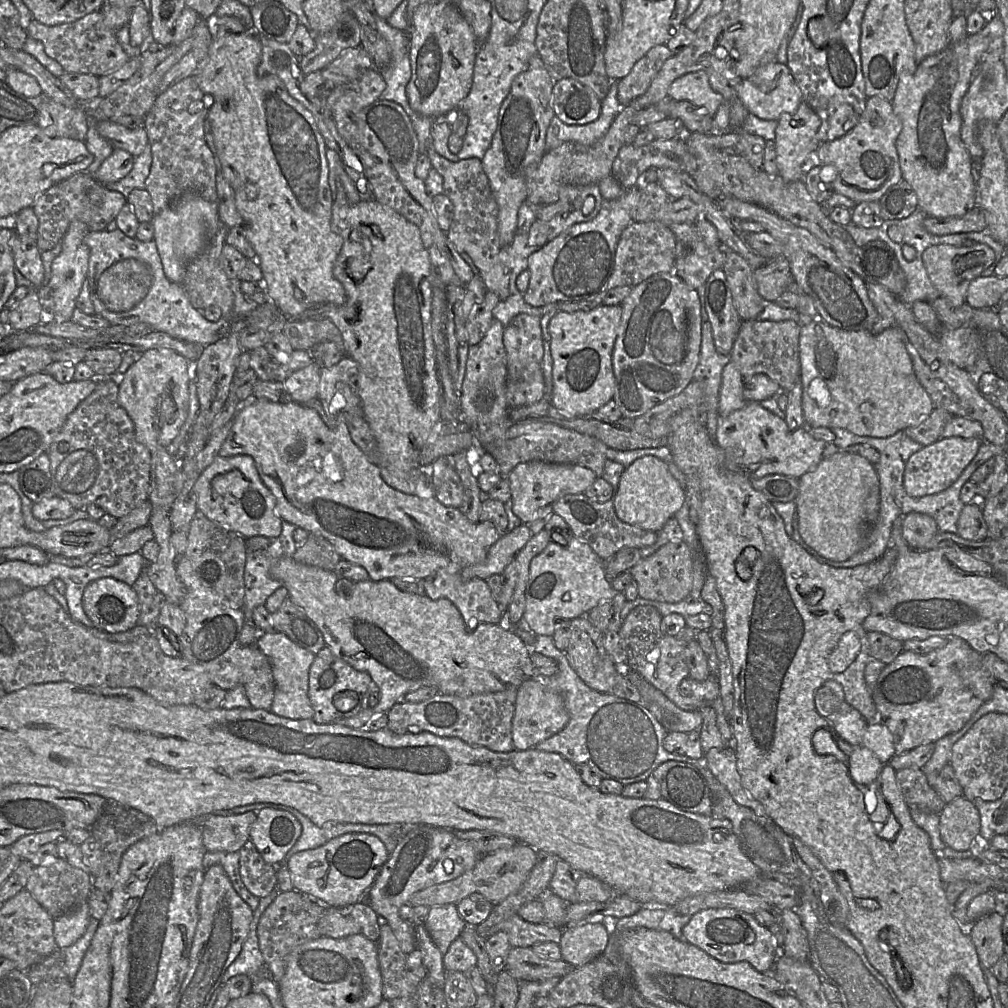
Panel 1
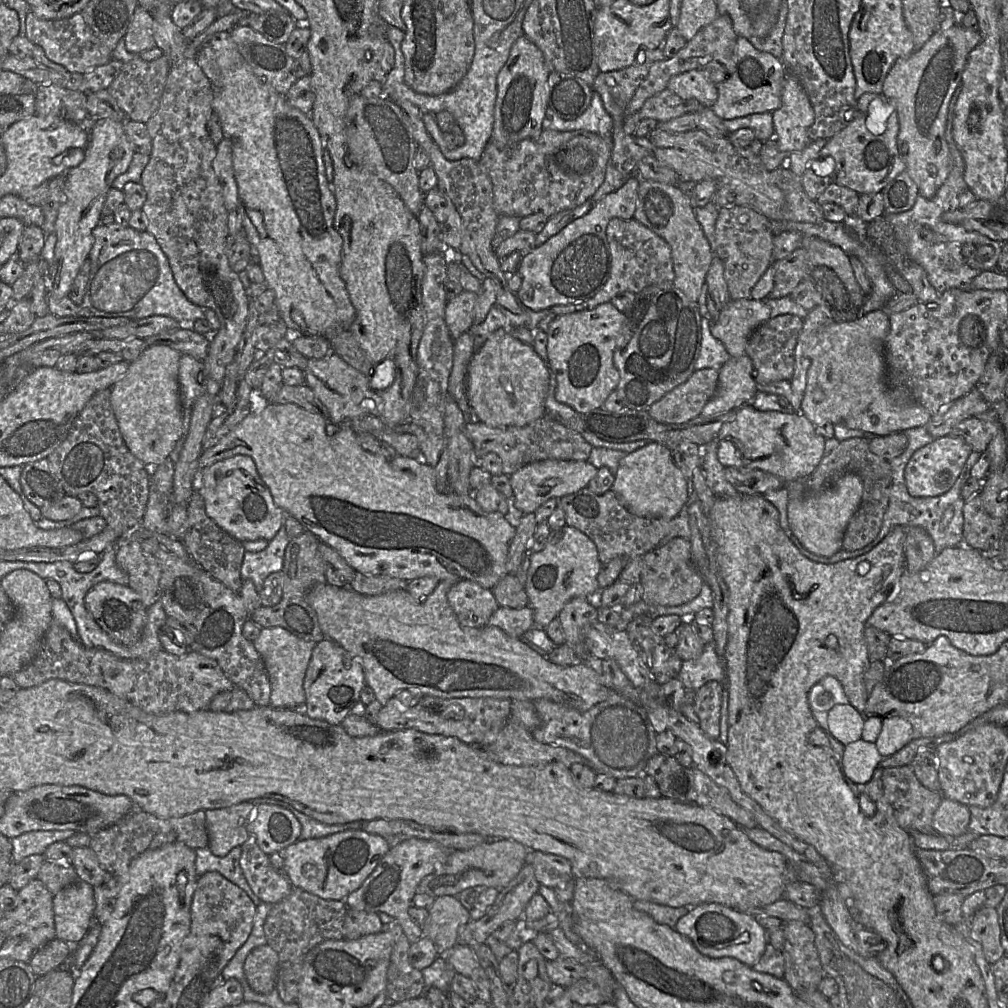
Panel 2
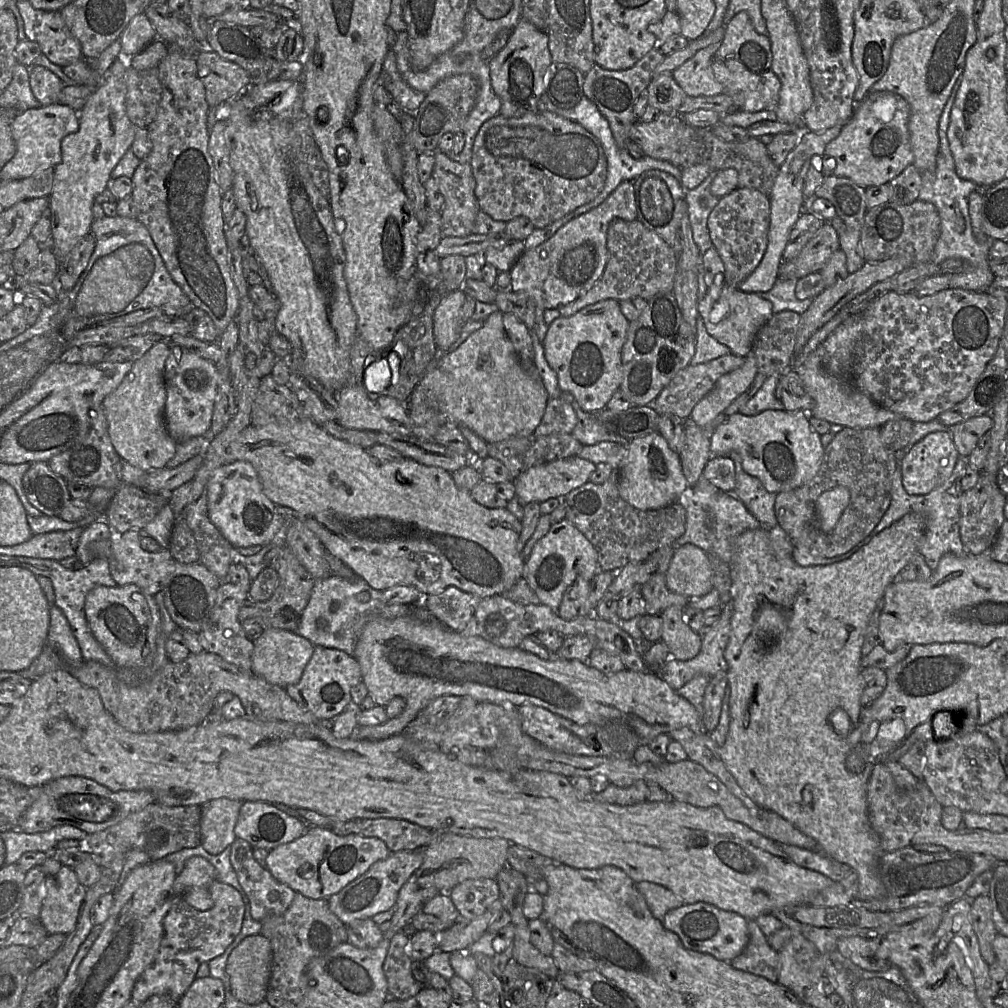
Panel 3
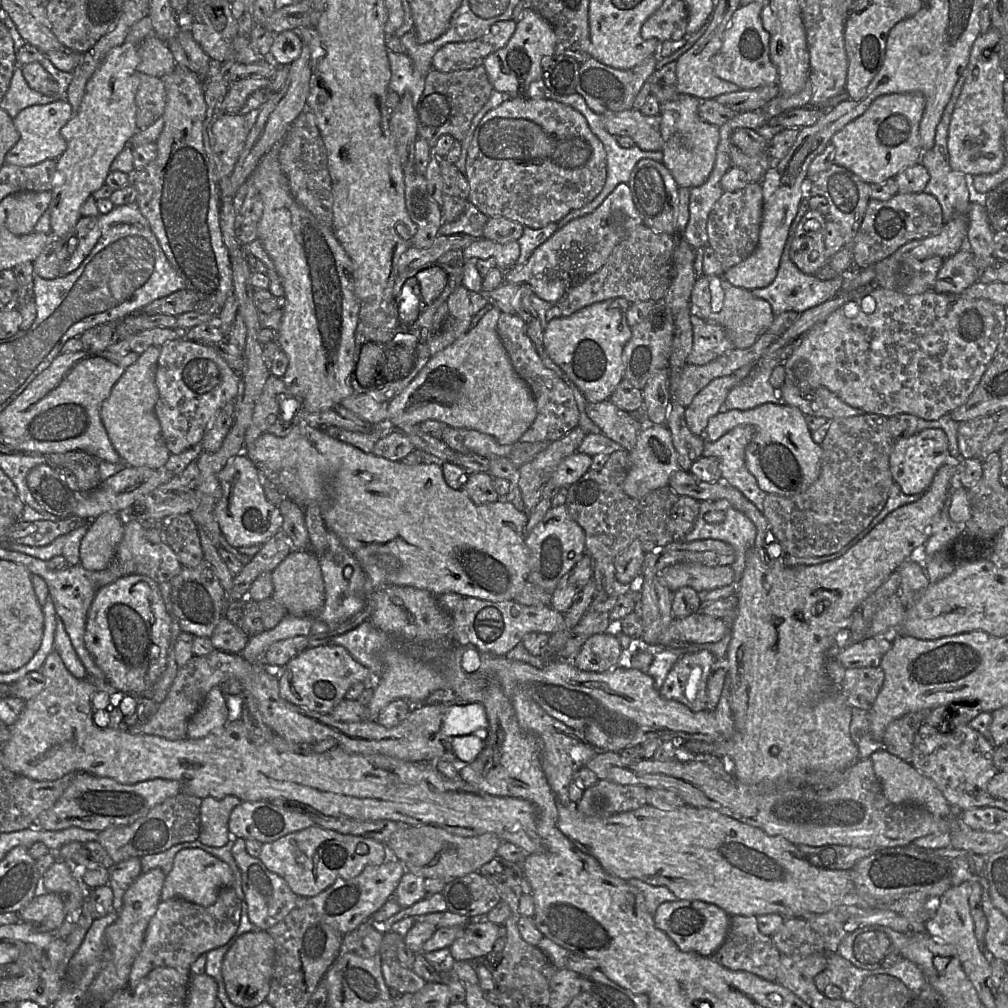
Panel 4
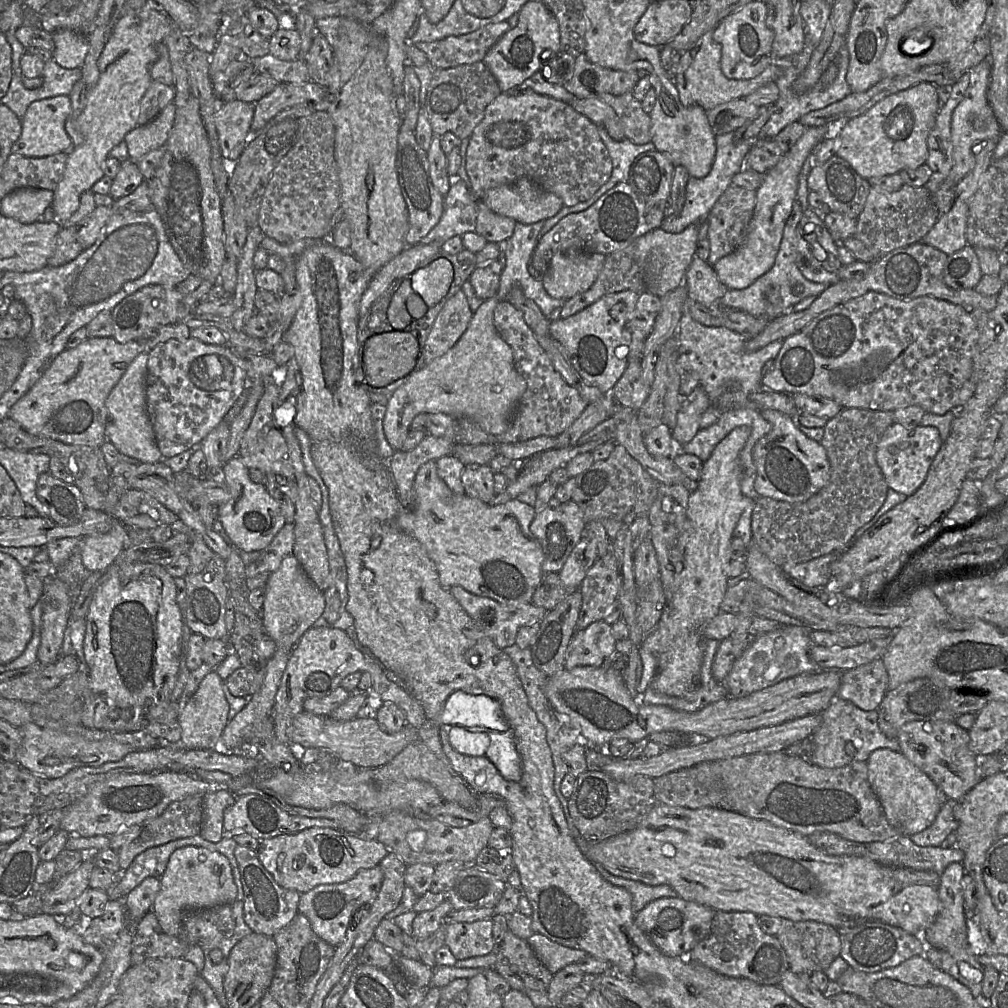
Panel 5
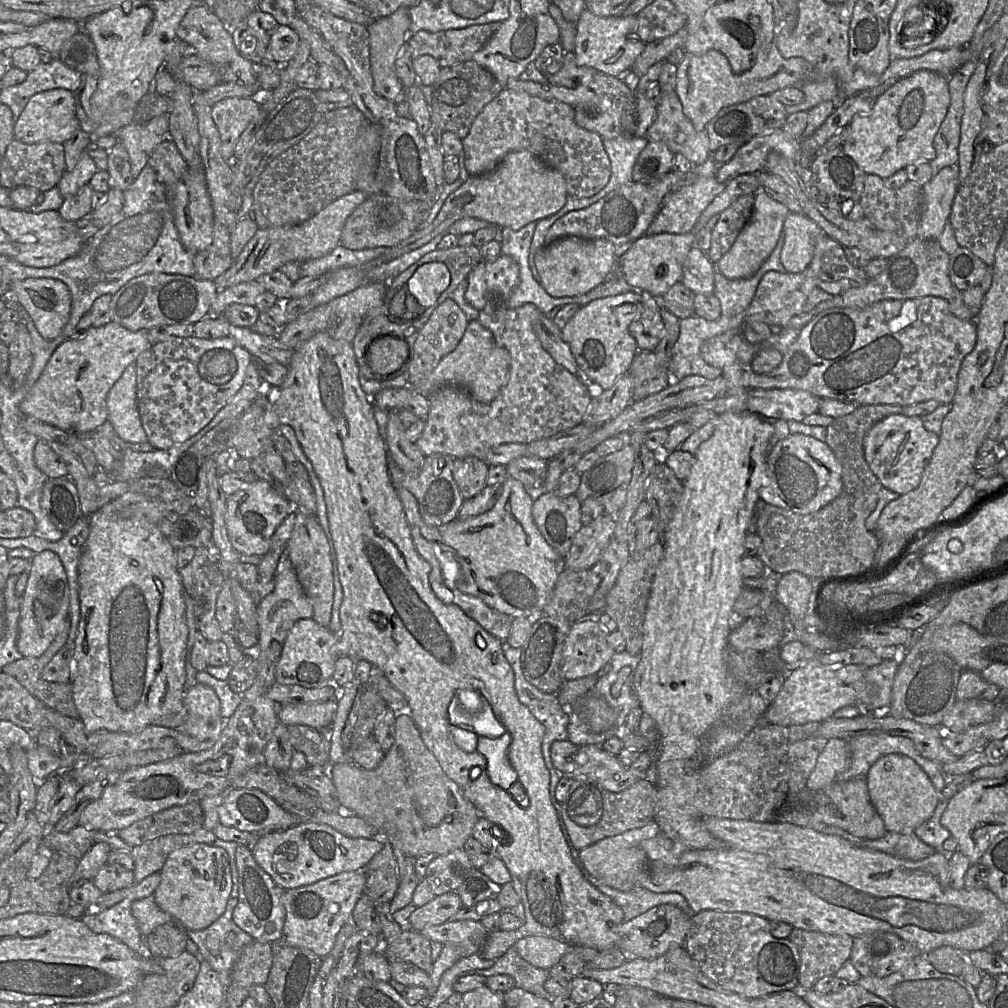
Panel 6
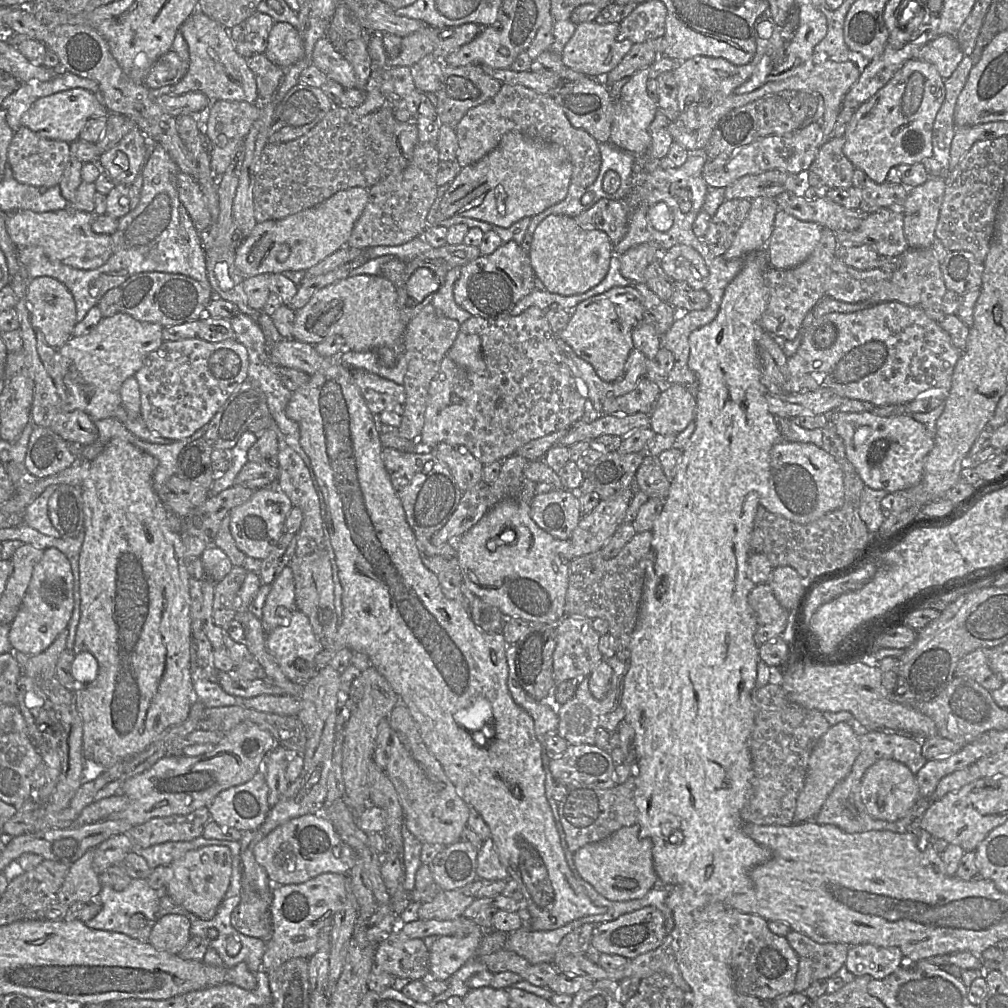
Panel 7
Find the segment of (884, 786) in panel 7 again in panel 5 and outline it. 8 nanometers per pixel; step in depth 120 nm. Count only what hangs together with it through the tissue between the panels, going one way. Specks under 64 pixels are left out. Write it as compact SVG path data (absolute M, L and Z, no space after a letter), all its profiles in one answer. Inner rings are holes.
M878 749L871 753L867 760L868 781L877 796L888 823L900 835L911 836L928 828L939 813L942 803L938 799L937 785L923 771L912 764L901 752L889 749Z

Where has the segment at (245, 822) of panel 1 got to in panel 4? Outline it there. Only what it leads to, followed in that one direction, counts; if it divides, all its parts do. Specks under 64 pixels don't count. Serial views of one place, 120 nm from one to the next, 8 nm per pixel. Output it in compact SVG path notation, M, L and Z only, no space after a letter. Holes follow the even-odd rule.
M226 796L222 799L213 797L202 799L198 840L210 847L225 846L230 840L228 829L230 814L241 803L242 800L235 796Z

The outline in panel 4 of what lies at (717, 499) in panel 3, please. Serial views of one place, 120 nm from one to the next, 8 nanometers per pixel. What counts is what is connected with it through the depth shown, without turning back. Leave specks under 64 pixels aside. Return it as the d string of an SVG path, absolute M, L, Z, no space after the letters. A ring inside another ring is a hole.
M725 499L716 501L699 501L699 513L693 529L684 537L684 542L697 540L719 540L730 544L735 552L735 561L730 565L734 571L735 582L738 583L745 569L746 553L749 549L755 548L755 538L757 529L753 522L742 512L735 509L731 503ZM712 511L723 511L725 519L719 524L711 524L705 520L705 515Z

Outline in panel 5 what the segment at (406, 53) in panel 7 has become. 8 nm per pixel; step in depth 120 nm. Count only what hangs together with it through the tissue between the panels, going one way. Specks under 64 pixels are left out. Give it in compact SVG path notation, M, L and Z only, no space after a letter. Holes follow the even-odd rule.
M507 21L488 24L474 32L448 36L415 46L424 52L433 69L448 69L483 61L487 52L511 29Z

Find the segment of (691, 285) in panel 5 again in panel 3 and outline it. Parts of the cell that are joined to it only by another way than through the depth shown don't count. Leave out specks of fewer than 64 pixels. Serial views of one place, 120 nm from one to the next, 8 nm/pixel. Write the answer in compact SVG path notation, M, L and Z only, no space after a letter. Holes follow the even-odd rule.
M723 274L715 276L715 285L708 288L705 296L697 303L698 313L709 335L727 346L732 354L746 357L752 350L757 332L774 315L772 303L756 293L746 293L726 283L716 285L723 277Z

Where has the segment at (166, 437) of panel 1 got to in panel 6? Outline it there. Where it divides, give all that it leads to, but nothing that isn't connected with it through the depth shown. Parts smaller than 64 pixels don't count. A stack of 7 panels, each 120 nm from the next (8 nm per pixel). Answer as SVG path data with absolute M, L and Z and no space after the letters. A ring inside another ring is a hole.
M135 364L128 366L107 396L108 420L120 439L128 443L148 441L137 404Z

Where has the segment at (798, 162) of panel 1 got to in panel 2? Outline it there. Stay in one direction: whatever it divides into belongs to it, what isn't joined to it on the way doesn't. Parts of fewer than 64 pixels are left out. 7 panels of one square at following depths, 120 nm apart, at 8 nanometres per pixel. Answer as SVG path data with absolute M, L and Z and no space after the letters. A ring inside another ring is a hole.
M787 71L781 93L781 105L772 112L774 138L782 153L804 149L811 141L808 129L814 122L814 110L799 80Z

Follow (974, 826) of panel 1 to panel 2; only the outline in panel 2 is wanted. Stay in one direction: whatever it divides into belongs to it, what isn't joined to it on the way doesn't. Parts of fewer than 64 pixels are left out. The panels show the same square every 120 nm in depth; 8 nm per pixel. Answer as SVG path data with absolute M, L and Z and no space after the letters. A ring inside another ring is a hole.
M943 798L934 813L933 828L947 838L958 837L968 831L970 816L969 806Z

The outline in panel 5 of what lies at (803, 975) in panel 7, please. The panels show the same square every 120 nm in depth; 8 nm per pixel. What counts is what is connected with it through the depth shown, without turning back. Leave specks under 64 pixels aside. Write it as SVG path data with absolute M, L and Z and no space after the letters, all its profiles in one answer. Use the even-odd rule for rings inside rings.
M785 921L776 937L786 953L790 970L795 973L824 972L840 956L842 934L834 927L821 922Z

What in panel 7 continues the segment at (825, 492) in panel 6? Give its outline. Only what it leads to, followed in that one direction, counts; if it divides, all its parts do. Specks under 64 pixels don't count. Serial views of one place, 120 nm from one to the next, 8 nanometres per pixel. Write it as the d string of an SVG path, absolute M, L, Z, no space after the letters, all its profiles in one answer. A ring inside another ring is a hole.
M779 440L771 449L768 489L760 505L798 524L814 522L844 504L843 472L833 456L812 443Z

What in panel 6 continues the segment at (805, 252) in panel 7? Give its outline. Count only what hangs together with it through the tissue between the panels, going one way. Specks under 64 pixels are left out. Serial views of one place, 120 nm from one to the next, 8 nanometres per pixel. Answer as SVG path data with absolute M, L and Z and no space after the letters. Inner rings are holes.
M804 214L786 216L780 261L787 273L800 273L810 265L815 245L823 234L822 229Z

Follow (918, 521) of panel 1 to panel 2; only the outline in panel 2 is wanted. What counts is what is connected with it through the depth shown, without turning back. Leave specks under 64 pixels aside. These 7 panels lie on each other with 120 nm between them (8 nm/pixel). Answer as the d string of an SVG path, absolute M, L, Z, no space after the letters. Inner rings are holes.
M907 527L904 544L905 570L916 573L935 557L936 550L930 535L921 527Z

